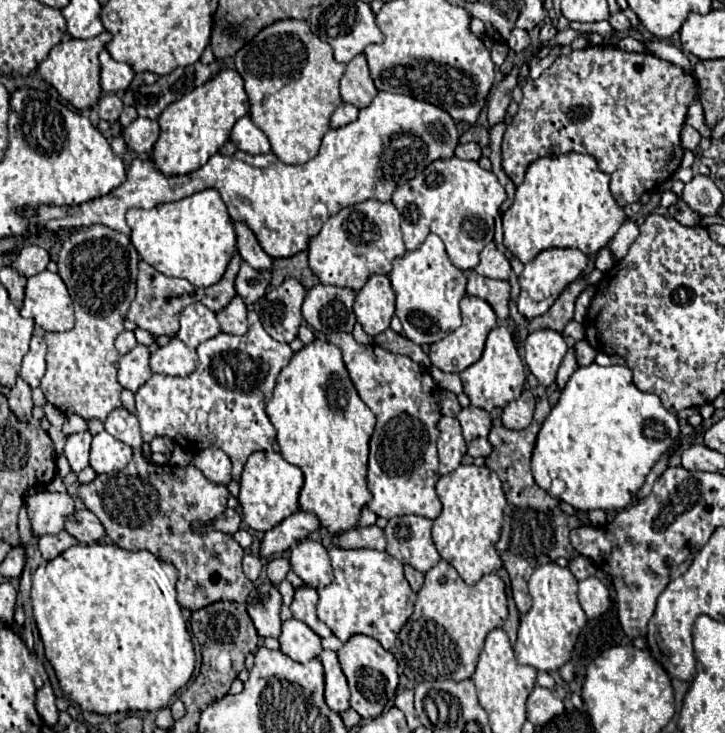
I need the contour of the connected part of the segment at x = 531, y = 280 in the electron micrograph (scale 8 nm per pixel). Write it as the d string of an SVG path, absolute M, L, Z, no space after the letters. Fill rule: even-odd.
M548 248L540 252L532 262L524 266L524 272L520 276L520 296L518 296L518 310L524 318L532 320L540 314L544 314L554 300L560 296L560 292L574 282L582 272L586 270L586 254L572 248Z

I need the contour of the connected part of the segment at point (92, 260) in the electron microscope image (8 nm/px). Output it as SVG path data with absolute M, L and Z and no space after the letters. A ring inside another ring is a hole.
M94 224L94 226L88 226L88 228L80 228L80 230L72 232L68 238L64 238L64 242L62 242L62 250L60 250L60 258L58 258L58 274L60 274L60 278L64 280L64 284L66 284L66 288L68 288L72 300L74 300L76 324L74 324L74 328L68 330L68 332L46 332L46 334L44 334L44 340L46 340L46 344L48 344L48 354L46 354L48 370L46 370L46 374L44 374L42 382L40 382L40 390L44 392L46 402L50 402L52 406L56 406L62 414L78 414L78 416L82 416L84 420L96 418L96 420L104 422L106 416L108 416L114 408L120 408L120 406L122 406L122 402L120 402L122 386L120 386L118 380L116 380L116 362L118 362L120 354L118 354L116 348L114 348L114 340L116 340L116 336L124 330L124 318L126 318L126 312L128 312L128 308L130 308L130 302L134 300L134 294L136 294L138 260L140 260L140 258L138 258L138 252L136 252L136 248L132 246L130 238L128 238L126 234L120 234L120 232L116 232L116 230L108 228L108 226L104 226L104 224Z

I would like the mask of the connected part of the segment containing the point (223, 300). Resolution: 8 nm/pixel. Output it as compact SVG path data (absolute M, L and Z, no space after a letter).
M234 254L234 258L230 260L222 280L218 284L212 284L204 290L204 298L202 298L202 304L206 308L210 308L212 312L218 312L222 310L234 296L236 296L236 288L234 288L234 278L236 278L236 272L240 268L240 262L242 258L238 254Z

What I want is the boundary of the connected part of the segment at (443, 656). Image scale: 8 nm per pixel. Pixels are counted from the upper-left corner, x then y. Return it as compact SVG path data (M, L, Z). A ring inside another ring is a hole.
M440 560L426 572L414 614L398 634L404 654L398 660L400 668L414 682L466 680L474 674L488 632L500 628L507 618L506 586L500 576L486 574L474 586L468 586L446 560Z

